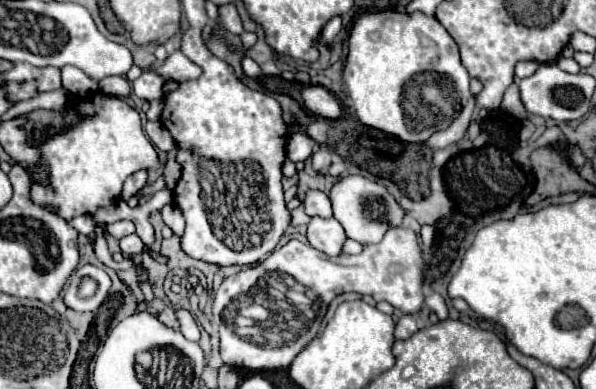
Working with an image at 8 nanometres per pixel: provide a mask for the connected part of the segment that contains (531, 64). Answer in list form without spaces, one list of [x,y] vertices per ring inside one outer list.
[[[528,60],[528,62],[518,62],[516,64],[516,78],[526,78],[526,76],[532,76],[538,68],[538,62],[534,60]]]

